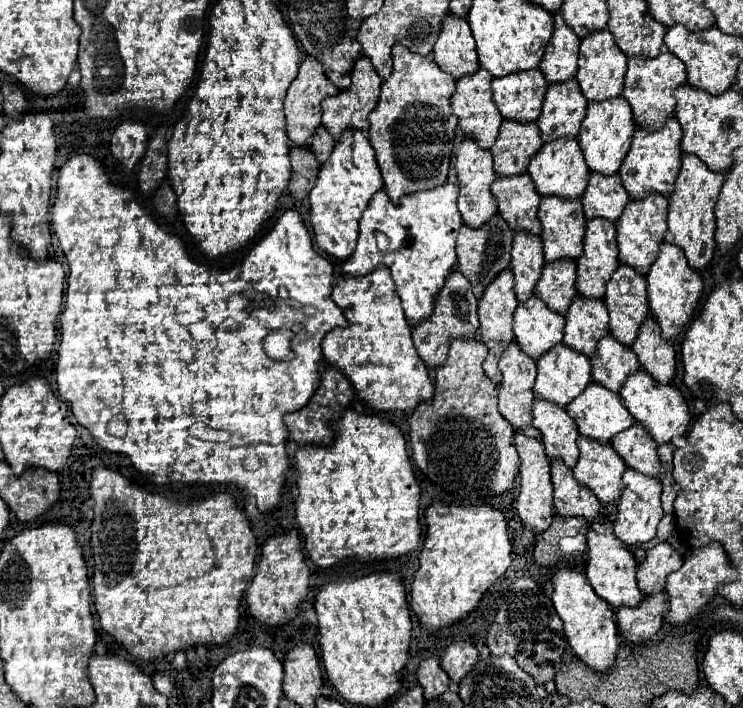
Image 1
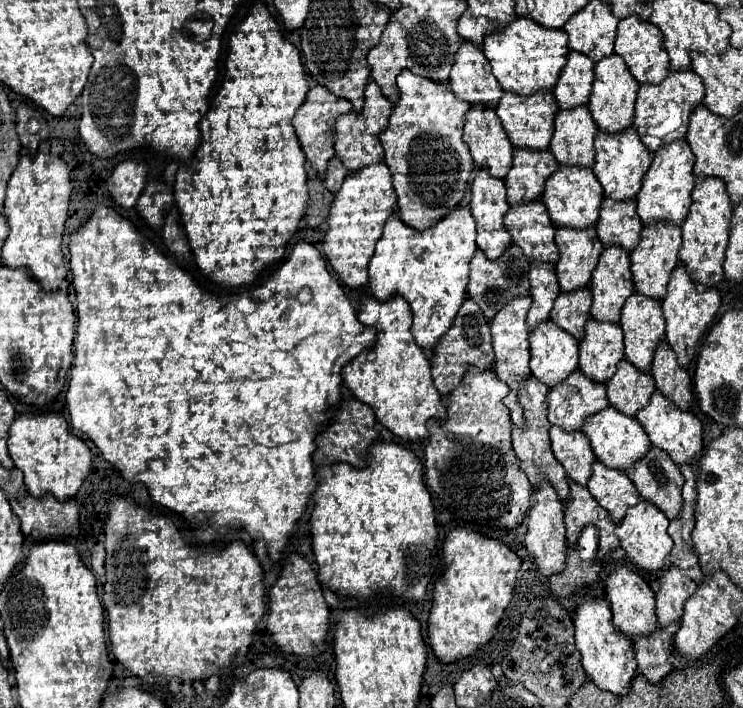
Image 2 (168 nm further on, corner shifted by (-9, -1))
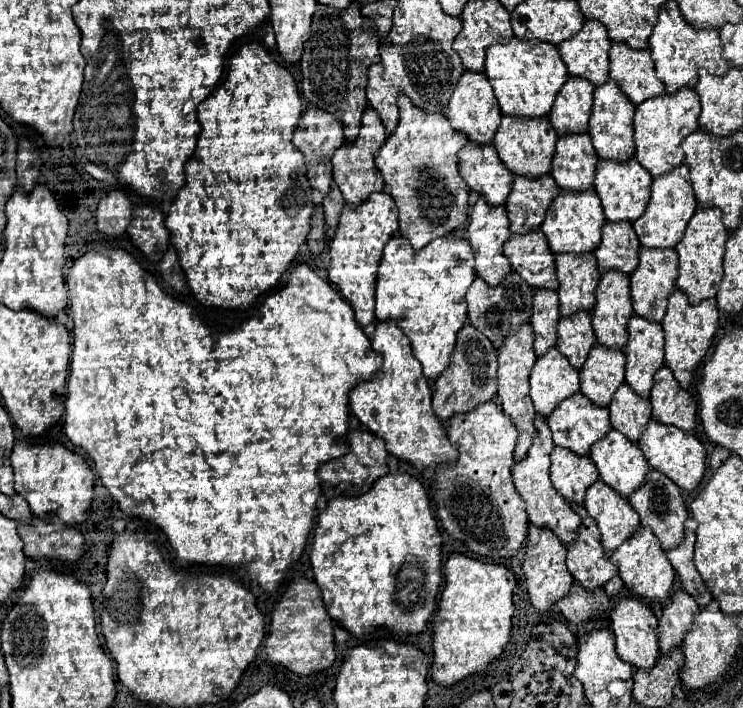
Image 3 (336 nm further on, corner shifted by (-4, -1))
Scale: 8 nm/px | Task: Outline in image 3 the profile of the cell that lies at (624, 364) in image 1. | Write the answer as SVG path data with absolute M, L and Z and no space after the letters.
M626 382L616 390L610 402L610 422L616 430L638 442L648 418L652 416L650 400L636 394Z

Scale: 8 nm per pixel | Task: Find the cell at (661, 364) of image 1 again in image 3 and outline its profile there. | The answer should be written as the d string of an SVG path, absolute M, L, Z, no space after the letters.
M662 366L654 374L654 386L650 392L652 402L652 416L656 416L658 422L674 424L676 428L684 432L692 432L696 424L696 402L690 396L688 390L682 390L680 384L674 380L672 370L668 366Z

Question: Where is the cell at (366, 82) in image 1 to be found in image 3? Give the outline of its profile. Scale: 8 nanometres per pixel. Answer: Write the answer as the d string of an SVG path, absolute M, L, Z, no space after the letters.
M366 106L364 112L366 114L362 114L362 128L360 128L360 134L356 136L356 140L346 140L344 146L340 146L332 156L334 182L338 182L338 188L344 196L344 200L352 206L362 202L362 198L366 198L366 194L372 194L374 190L386 190L382 174L374 164L374 156L376 156L378 148L382 146L382 142L386 140L386 128L382 126L382 120L372 106Z

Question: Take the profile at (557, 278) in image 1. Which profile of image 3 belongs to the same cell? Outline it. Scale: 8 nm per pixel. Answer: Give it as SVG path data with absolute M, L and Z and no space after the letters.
M578 310L578 314L570 314L568 318L562 316L558 320L556 330L560 352L566 354L570 364L574 364L574 368L580 370L592 344L596 342L594 330L590 326L590 312Z

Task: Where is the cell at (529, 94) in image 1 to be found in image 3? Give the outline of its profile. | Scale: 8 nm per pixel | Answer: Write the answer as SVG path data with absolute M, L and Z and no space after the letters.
M502 116L502 122L494 136L494 146L506 168L514 174L526 174L530 178L538 178L538 174L550 172L550 162L554 154L554 142L558 134L554 132L550 118L518 118L518 116Z

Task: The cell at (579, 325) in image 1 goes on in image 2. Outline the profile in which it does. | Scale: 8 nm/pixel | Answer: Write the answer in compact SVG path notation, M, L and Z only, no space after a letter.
M587 322L587 332L579 344L579 368L597 384L605 384L613 378L617 364L625 358L623 354L623 332L619 324L609 322Z

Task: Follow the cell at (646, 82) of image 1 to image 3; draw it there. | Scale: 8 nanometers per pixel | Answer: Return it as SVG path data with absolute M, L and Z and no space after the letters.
M684 86L674 94L664 92L656 98L648 98L636 106L634 114L634 142L636 142L636 160L652 174L664 174L674 166L684 162L684 150L680 148L682 140L698 128L700 114L700 96L694 88Z

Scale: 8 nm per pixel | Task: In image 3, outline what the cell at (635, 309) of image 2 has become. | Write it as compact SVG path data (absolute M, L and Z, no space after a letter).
M632 314L628 320L626 382L640 396L650 394L652 376L664 364L664 334L662 326L650 318Z

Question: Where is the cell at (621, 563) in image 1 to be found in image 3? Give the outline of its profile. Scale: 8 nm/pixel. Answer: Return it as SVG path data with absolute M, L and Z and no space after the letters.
M622 596L610 612L610 626L616 636L616 652L624 662L632 662L636 668L650 668L658 658L658 632L656 616L638 596Z

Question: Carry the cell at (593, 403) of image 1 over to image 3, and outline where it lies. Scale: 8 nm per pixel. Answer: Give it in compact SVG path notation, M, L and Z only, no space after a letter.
M616 428L592 444L590 458L600 472L600 480L616 488L626 498L642 486L650 470L640 446Z

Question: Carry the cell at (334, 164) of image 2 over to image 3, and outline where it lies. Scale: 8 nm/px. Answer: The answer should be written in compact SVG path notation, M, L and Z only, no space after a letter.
M336 184L330 186L330 192L326 194L326 198L324 198L322 204L324 204L326 222L334 228L338 224L338 214L342 212L342 206L344 206L344 198L342 198L342 194L340 194L340 190L338 190Z

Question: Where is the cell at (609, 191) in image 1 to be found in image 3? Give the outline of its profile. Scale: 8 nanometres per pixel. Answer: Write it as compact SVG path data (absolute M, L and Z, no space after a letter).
M604 222L602 242L594 250L600 272L618 268L626 274L638 266L640 240L630 222Z

